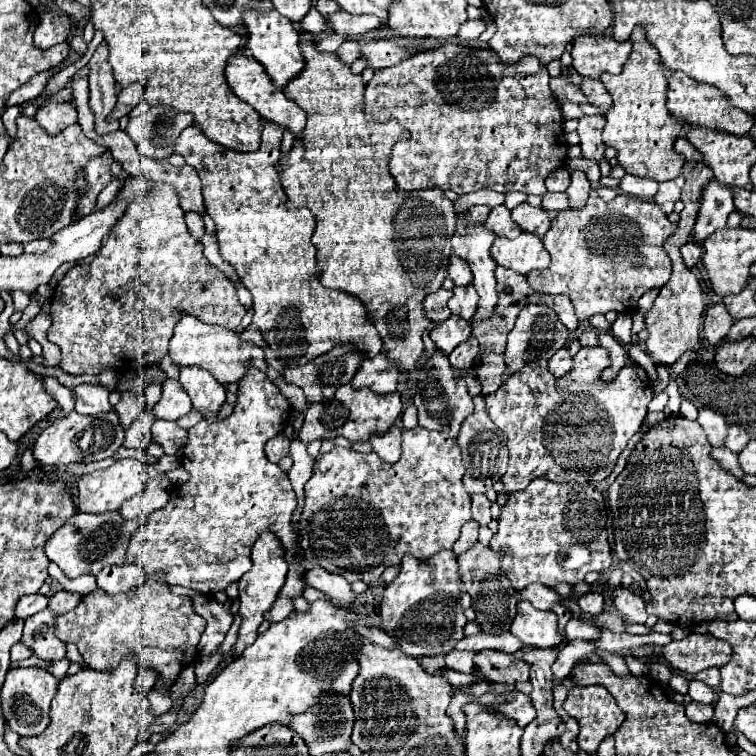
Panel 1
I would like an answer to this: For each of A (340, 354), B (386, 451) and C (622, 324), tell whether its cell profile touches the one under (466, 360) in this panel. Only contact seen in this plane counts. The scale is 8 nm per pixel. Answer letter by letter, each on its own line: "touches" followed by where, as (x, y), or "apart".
A: apart
B: apart
C: apart

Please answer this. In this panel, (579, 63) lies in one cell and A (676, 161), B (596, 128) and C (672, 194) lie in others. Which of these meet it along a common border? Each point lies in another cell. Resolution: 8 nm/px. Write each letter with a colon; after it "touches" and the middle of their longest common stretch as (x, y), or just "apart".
A: touches (623, 66)
B: apart
C: apart

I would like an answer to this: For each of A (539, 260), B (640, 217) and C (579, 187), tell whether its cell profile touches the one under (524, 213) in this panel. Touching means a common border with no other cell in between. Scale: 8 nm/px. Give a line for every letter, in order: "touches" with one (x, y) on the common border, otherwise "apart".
A: touches (531, 233)
B: touches (549, 228)
C: apart

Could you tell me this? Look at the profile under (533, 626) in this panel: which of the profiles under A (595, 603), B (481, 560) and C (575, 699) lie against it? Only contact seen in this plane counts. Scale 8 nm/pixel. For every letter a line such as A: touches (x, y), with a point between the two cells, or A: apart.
A: apart
B: touches (514, 617)
C: apart

